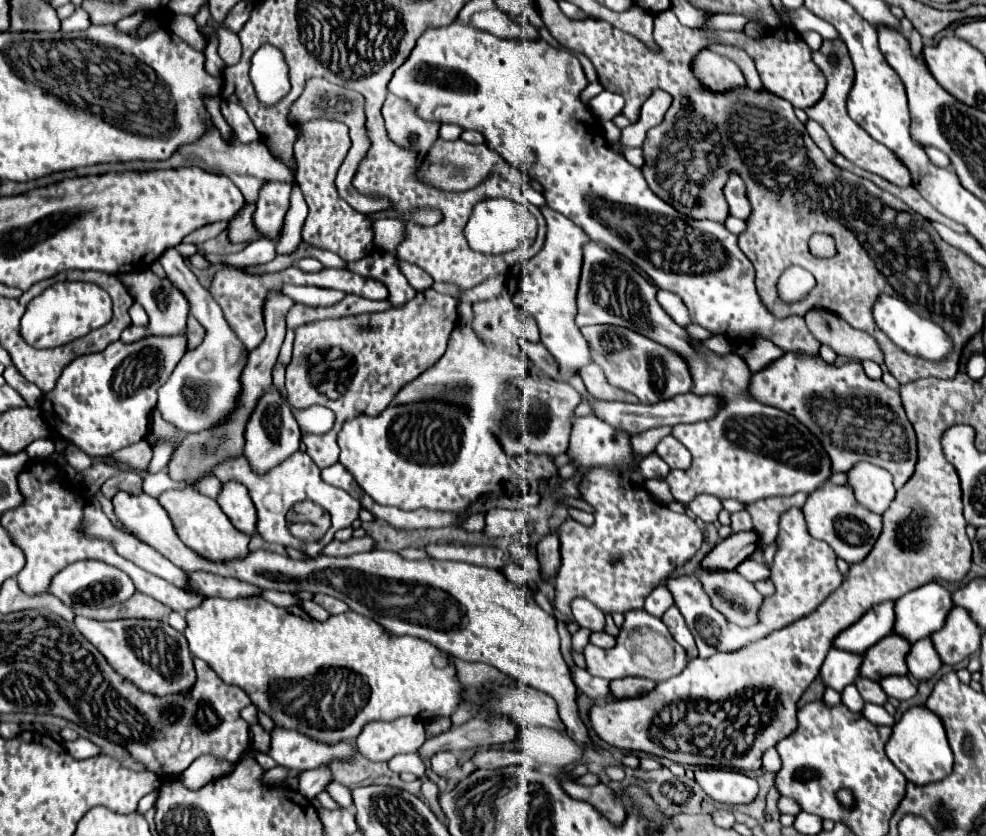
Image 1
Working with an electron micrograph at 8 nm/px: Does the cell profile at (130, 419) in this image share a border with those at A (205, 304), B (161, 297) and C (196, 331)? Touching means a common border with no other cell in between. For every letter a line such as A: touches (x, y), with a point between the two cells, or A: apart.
A: touches (168, 378)
B: touches (152, 334)
C: touches (187, 339)

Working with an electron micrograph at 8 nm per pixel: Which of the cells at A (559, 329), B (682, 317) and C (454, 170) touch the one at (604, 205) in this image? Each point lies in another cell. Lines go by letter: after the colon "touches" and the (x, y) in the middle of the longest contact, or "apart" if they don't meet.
A: touches (571, 220)
B: touches (680, 299)
C: touches (504, 159)

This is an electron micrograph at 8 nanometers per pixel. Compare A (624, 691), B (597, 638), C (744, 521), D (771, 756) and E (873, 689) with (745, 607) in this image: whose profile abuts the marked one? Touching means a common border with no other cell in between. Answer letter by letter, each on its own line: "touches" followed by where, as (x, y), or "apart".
A: apart
B: apart
C: apart
D: apart
E: apart

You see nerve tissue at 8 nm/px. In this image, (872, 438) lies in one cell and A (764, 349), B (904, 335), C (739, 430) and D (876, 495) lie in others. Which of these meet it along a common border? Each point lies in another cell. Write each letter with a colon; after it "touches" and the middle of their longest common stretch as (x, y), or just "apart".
A: touches (769, 363)
B: apart
C: touches (794, 417)
D: touches (876, 465)

